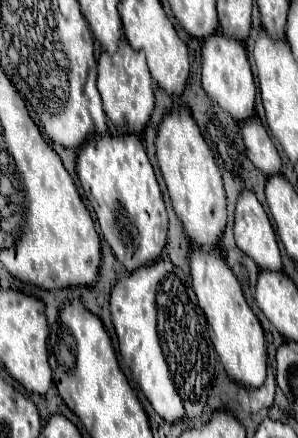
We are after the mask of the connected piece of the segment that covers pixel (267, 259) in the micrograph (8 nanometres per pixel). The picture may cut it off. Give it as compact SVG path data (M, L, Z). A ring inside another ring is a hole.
M244 190L238 198L234 236L236 246L250 256L260 270L282 270L274 228L262 204L250 190Z

